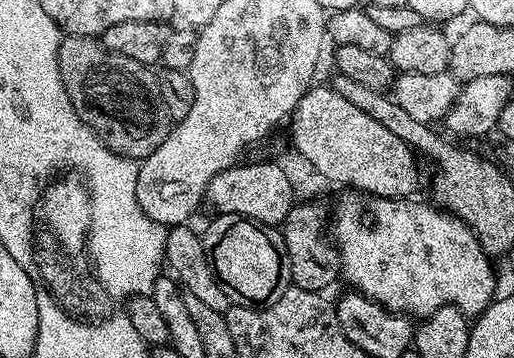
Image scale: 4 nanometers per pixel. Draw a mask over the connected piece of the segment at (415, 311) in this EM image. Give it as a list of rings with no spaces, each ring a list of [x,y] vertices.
[[[357,190],[343,193],[334,208],[332,239],[342,263],[341,279],[346,279],[353,291],[382,304],[389,312],[401,312],[411,318],[425,318],[440,310],[440,306],[449,304],[458,307],[467,318],[477,318],[495,299],[491,257],[487,256],[476,234],[459,216],[451,216],[430,202],[421,204],[418,198],[367,199]]]

